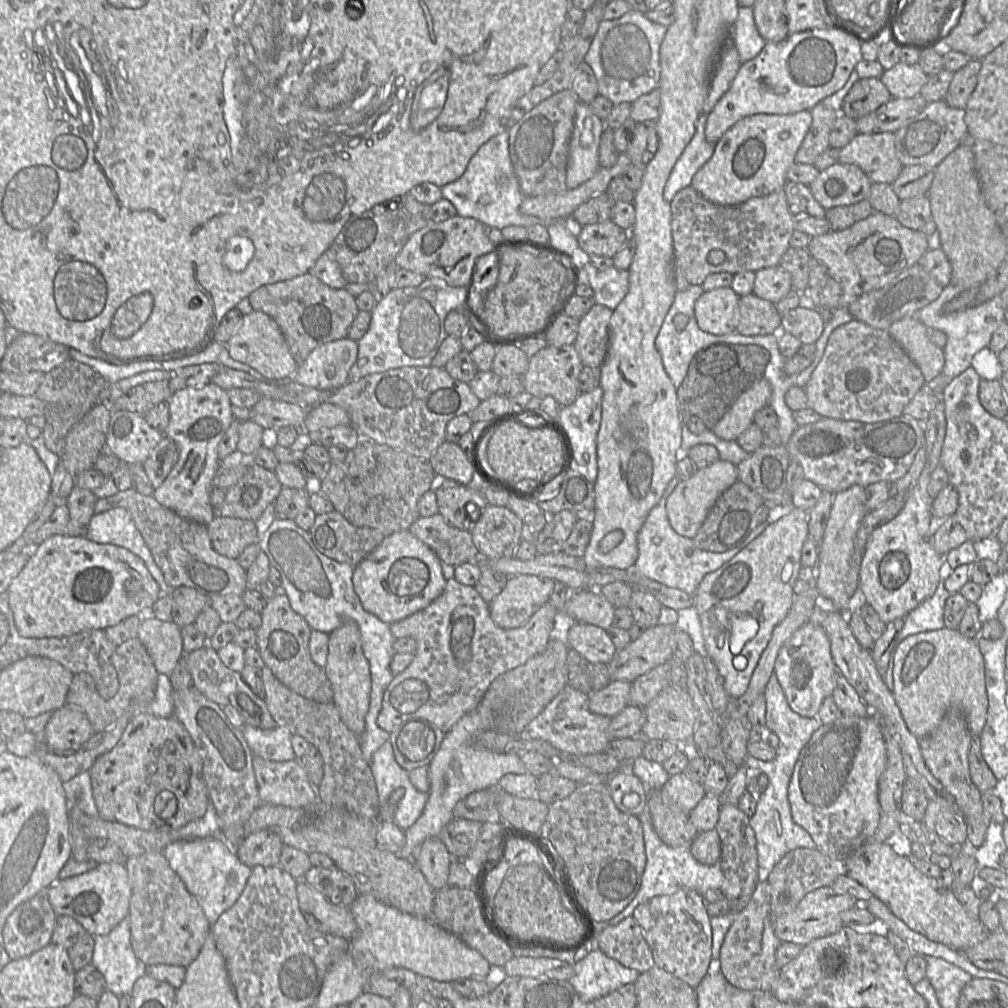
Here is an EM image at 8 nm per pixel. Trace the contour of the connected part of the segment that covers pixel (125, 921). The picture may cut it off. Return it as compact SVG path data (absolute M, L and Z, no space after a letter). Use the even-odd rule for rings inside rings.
M129 917L123 918L107 935L94 936L94 951L91 964L104 976L106 988L115 995L129 995L137 979L146 975L147 965L139 960L132 949Z

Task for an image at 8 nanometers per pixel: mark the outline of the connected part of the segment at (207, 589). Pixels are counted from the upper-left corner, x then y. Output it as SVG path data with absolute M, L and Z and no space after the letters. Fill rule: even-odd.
M134 488L97 498L95 514L125 508L149 548L155 564L170 587L194 588L207 597L242 595L247 589L247 573L236 559L219 554L212 546L206 525L190 521L160 504L153 495L144 495Z

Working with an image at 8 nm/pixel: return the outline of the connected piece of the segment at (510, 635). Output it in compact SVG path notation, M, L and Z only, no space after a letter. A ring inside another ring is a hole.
M448 579L440 596L426 608L389 624L390 631L396 639L411 637L416 641L417 647L412 662L404 671L394 676L384 692L377 718L378 726L391 733L404 721L425 719L446 734L461 717L477 707L497 676L525 664L530 658L544 651L549 640L561 629L561 625L576 622L568 616L565 617L565 614L547 602L524 626L503 629L492 620L489 604L474 587L461 584L455 579Z

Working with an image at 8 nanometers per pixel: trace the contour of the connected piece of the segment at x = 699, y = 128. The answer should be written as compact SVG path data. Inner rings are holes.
M702 113L696 121L695 133L676 161L664 187L664 199L669 203L675 195L691 186L695 173L712 157L714 144L706 140L708 114Z

